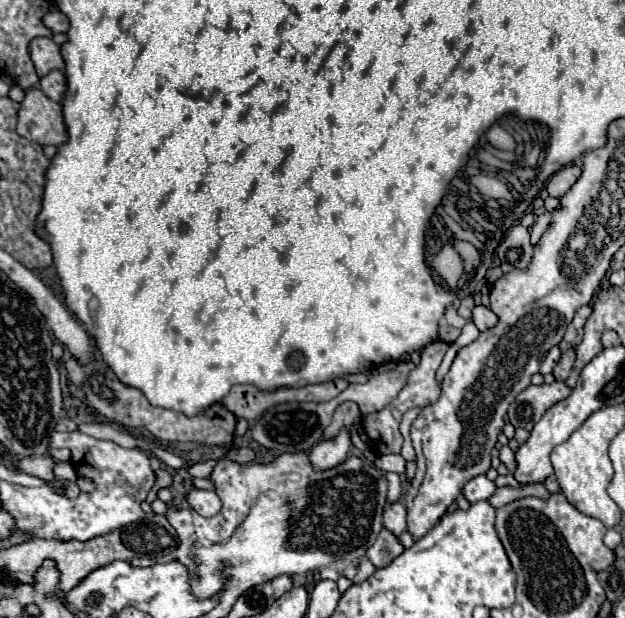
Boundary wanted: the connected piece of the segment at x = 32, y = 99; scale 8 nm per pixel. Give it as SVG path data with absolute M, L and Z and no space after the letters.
M27 89L25 99L21 101L19 109L19 123L17 133L29 141L35 141L39 145L61 145L67 141L67 129L63 123L63 111L61 105L45 97L39 89Z

